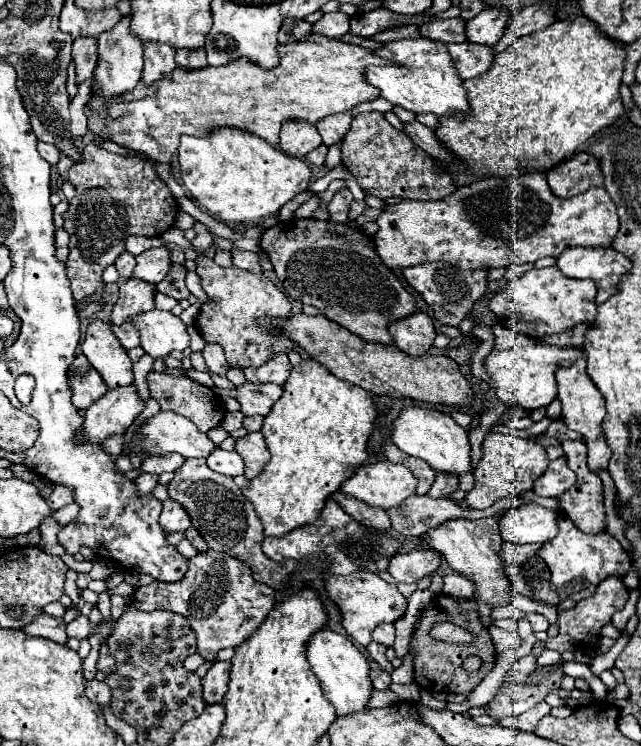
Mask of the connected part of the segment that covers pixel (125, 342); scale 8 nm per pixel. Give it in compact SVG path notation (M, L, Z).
M111 324L111 330L113 330L113 334L117 336L117 340L121 342L121 346L125 350L131 350L131 348L139 346L139 334L137 334L133 324L121 324L121 326Z

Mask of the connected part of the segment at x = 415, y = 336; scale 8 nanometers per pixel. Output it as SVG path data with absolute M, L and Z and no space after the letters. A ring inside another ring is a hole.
M415 312L403 320L393 322L389 332L395 340L395 346L413 358L427 356L433 348L435 326L433 320L423 312Z

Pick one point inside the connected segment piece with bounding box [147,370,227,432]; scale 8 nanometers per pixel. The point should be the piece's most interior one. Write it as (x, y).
(180, 394)

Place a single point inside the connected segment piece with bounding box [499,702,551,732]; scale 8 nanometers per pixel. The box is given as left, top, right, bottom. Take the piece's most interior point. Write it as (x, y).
(527, 721)

